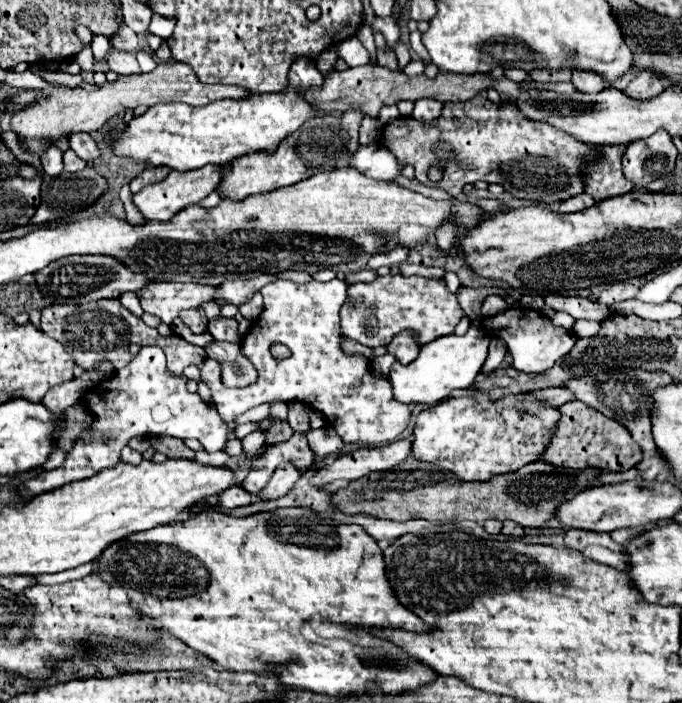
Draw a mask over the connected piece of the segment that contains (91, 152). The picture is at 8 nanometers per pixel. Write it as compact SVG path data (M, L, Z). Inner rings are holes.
M84 132L70 134L68 144L70 144L70 150L74 150L84 160L94 160L100 156L100 150L98 150L96 142L90 138L90 134L84 134Z

